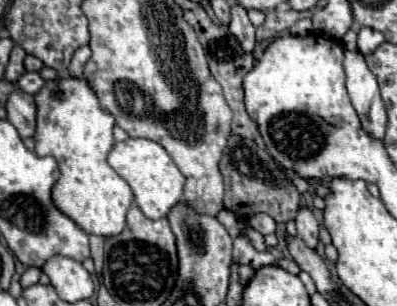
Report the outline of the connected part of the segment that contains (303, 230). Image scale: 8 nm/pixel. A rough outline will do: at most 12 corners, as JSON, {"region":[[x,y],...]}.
{"region":[[312,209],[296,215],[298,237],[310,247],[318,247],[318,221]]}

